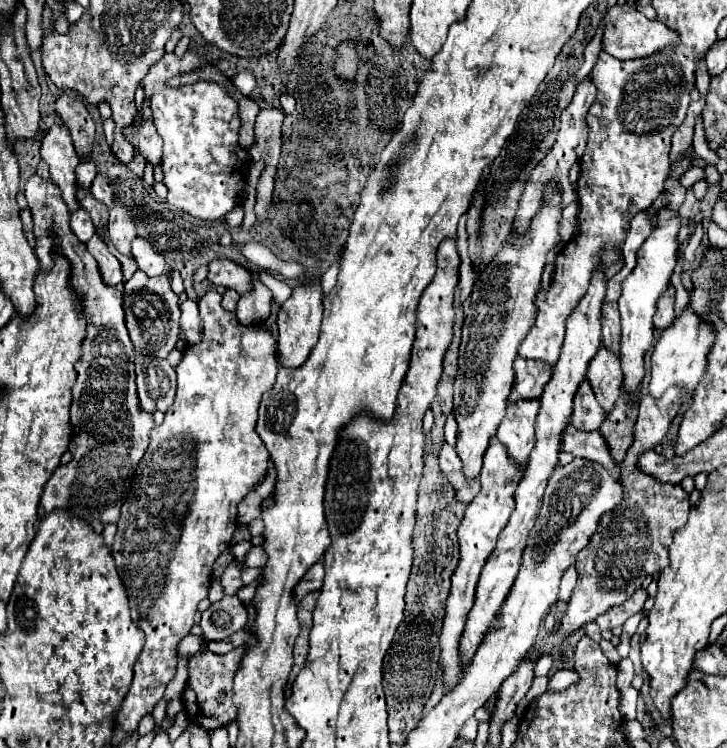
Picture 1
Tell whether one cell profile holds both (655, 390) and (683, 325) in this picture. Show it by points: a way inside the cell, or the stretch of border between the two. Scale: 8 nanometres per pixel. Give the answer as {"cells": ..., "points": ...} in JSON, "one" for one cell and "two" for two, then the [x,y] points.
{"cells":"one","points":[[664,366]]}

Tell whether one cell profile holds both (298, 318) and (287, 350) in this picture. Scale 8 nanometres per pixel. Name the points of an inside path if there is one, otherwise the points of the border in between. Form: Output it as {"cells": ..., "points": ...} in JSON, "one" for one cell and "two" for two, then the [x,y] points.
{"cells":"one","points":[[292,335]]}

